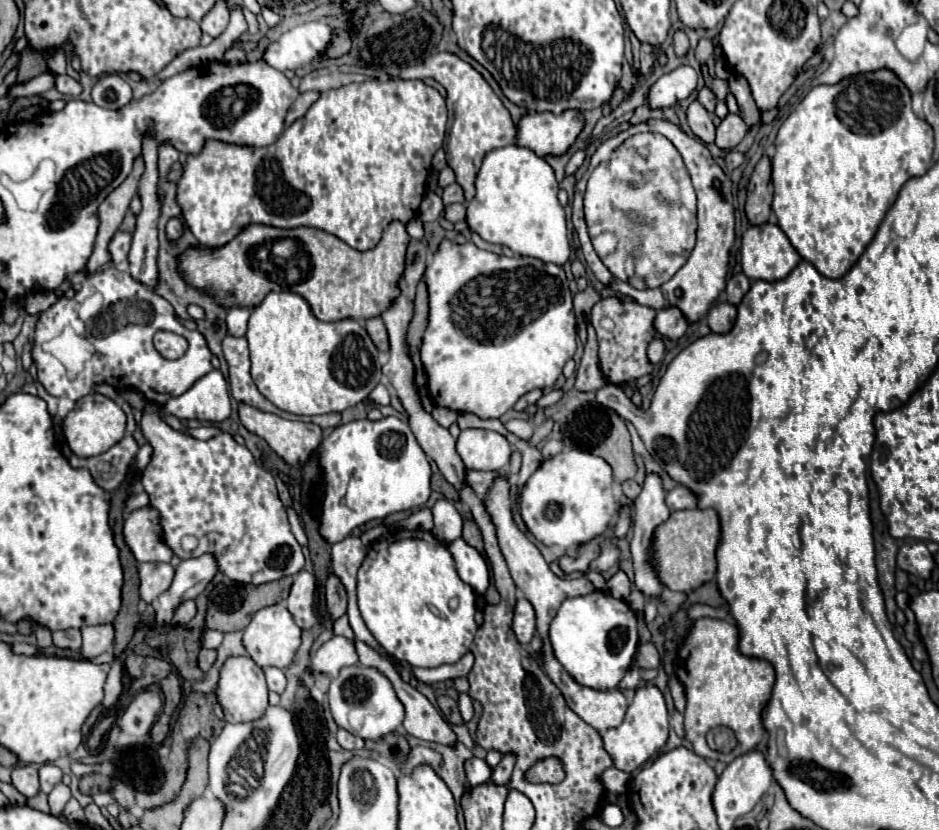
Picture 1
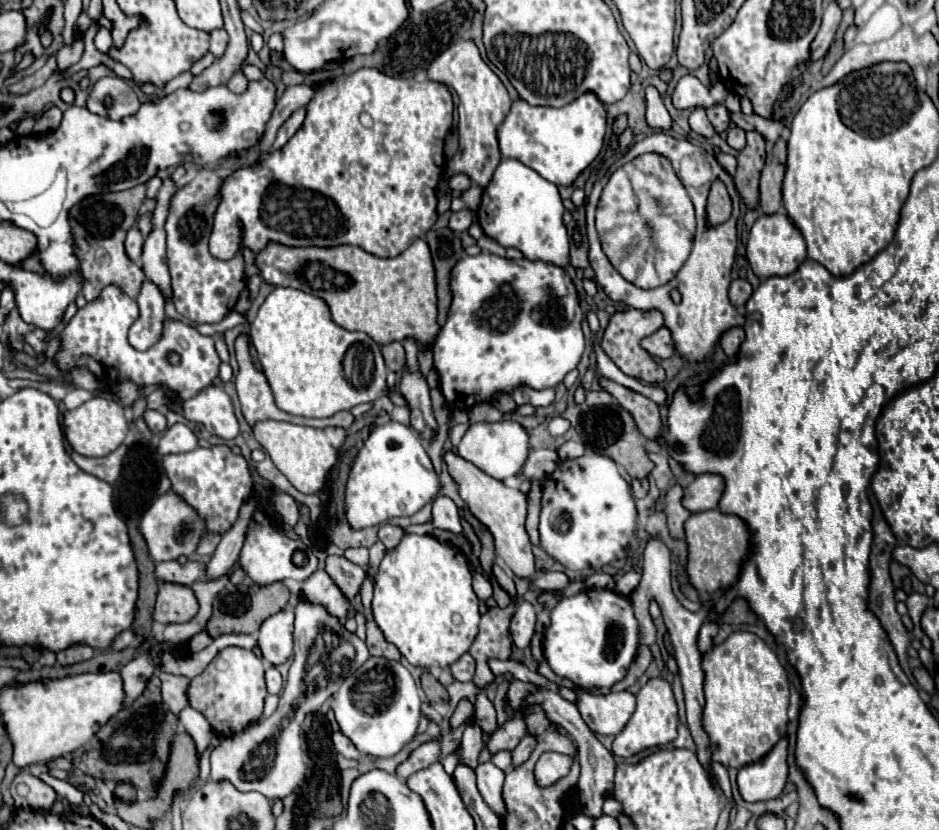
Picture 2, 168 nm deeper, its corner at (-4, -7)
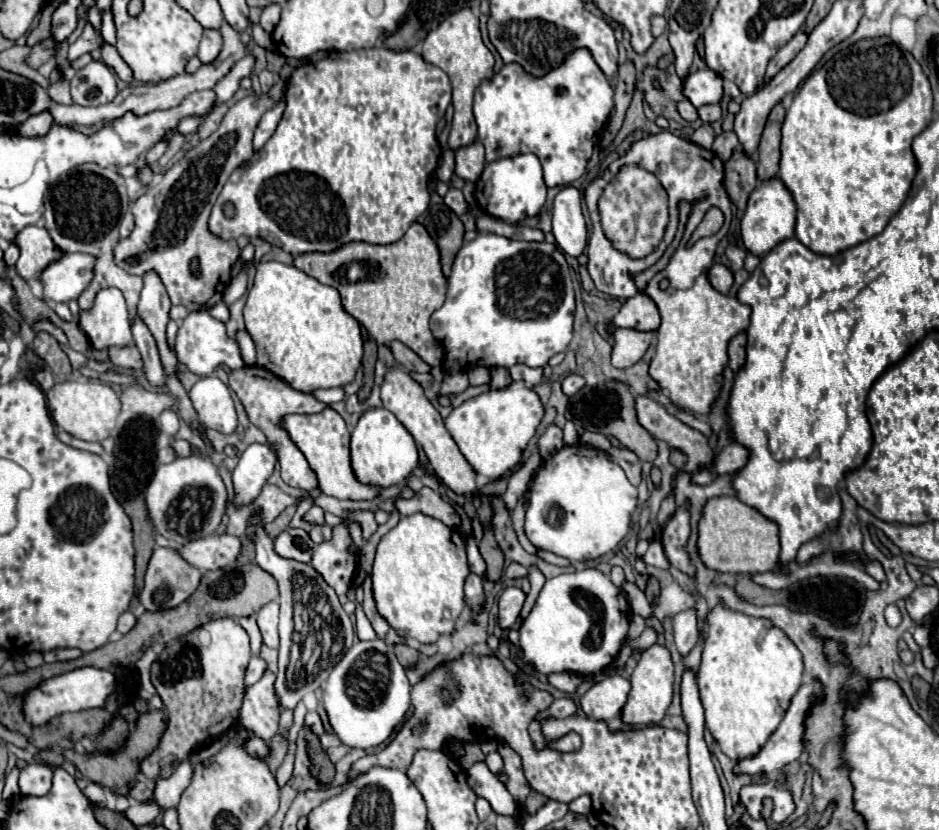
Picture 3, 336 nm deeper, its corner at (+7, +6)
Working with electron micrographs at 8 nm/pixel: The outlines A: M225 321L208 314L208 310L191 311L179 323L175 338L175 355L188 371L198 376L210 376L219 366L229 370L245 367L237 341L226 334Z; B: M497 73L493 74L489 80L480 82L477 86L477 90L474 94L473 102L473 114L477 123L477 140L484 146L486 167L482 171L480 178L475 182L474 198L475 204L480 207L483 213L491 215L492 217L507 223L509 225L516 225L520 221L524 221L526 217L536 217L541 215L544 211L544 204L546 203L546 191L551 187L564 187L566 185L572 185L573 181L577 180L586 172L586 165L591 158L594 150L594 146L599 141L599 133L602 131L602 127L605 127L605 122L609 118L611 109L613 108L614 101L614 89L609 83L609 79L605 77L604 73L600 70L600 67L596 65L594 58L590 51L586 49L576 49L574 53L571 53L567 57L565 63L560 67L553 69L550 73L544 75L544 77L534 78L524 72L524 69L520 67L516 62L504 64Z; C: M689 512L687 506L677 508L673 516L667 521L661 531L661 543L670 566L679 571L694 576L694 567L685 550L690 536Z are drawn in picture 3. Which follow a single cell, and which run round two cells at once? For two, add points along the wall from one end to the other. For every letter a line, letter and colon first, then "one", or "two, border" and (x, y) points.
A: one
B: two, border (487, 162), (501, 156), (531, 152), (541, 164), (543, 180), (549, 187)
C: one

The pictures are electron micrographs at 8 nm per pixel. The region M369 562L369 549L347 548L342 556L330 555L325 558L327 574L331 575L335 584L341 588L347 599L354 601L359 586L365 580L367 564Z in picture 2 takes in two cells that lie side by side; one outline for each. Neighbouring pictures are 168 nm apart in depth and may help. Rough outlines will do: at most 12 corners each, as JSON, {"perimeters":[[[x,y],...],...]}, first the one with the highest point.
{"perimeters":[[[347,548],[343,555],[367,570],[369,549]],[[345,556],[325,558],[327,574],[354,601],[366,569]]]}

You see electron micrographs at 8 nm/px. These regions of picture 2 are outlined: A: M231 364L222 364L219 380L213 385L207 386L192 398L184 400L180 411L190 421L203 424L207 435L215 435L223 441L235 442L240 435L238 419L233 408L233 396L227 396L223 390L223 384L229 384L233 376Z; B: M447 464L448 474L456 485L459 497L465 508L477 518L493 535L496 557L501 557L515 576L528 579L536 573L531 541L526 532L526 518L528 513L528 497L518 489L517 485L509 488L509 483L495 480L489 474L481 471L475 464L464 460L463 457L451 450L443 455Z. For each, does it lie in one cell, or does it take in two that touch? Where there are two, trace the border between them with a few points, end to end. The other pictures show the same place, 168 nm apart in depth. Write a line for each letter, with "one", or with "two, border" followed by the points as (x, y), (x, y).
A: one
B: one

